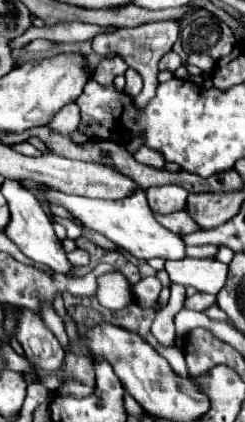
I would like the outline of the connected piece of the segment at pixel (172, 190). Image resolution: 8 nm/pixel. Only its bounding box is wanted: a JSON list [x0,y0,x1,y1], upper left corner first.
[146,184,188,214]

